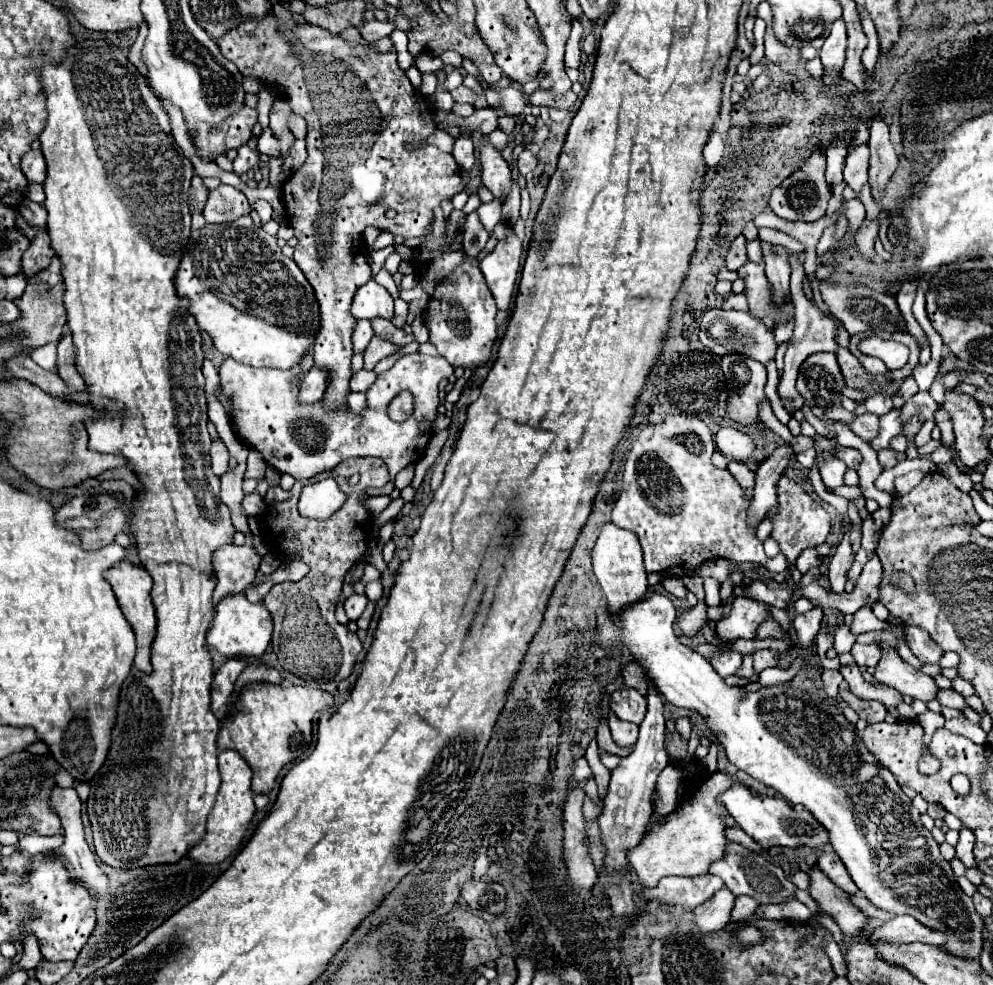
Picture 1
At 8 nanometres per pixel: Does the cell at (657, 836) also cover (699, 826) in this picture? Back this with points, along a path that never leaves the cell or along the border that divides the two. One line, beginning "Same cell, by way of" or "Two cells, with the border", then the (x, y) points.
Same cell, by way of (678, 830)

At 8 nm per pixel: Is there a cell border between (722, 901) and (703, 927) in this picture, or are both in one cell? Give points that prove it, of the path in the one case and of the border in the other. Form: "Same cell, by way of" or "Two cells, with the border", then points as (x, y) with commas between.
Same cell, by way of (717, 915)

